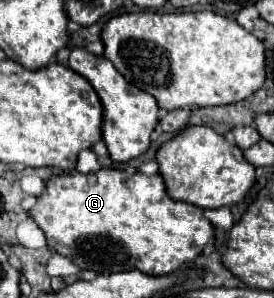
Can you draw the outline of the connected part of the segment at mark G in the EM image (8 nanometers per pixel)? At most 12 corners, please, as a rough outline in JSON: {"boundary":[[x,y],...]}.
{"boundary":[[159,174],[51,176],[29,216],[97,274],[173,274],[213,242]]}

